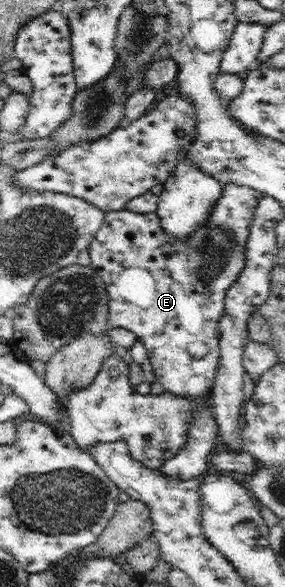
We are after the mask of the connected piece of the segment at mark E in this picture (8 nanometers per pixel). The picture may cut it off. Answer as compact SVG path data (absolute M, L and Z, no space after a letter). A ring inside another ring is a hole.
M226 183L223 185L222 195L220 199L214 205L214 209L212 209L212 213L210 213L210 217L208 217L208 221L202 225L202 227L198 227L196 231L194 231L194 235L190 235L188 237L188 241L179 241L179 239L175 239L169 233L166 233L165 229L162 229L162 226L159 224L159 217L157 212L133 212L128 209L122 209L118 211L104 212L104 219L100 229L96 232L94 239L89 243L89 255L91 259L90 269L98 272L98 276L102 277L104 284L106 284L106 289L109 295L109 314L108 319L111 323L111 327L122 327L124 329L128 329L128 331L133 331L137 337L142 340L142 343L146 346L146 352L148 352L148 358L150 358L150 364L152 364L152 369L156 374L157 381L162 383L166 392L173 393L178 397L189 397L193 403L193 408L191 409L191 415L189 417L189 427L187 429L187 438L183 448L177 453L176 456L171 457L169 460L166 460L160 470L168 477L175 479L175 481L190 481L190 479L196 477L198 475L202 475L206 472L206 465L208 465L208 455L213 450L220 448L220 442L218 440L218 422L216 422L216 418L214 417L213 404L208 402L208 393L211 393L214 385L214 377L216 377L216 371L218 369L219 361L220 361L220 350L219 350L219 334L218 334L218 324L220 318L223 316L225 310L225 295L230 287L234 286L238 277L240 277L240 273L245 264L245 253L247 248L247 241L249 238L249 227L257 206L259 199L262 199L264 193L259 192L258 190L248 189L245 185L236 185L234 183ZM192 341L206 341L208 343L208 349L210 349L210 353L204 357L204 359L194 359L190 353L188 353L188 345L192 343Z

